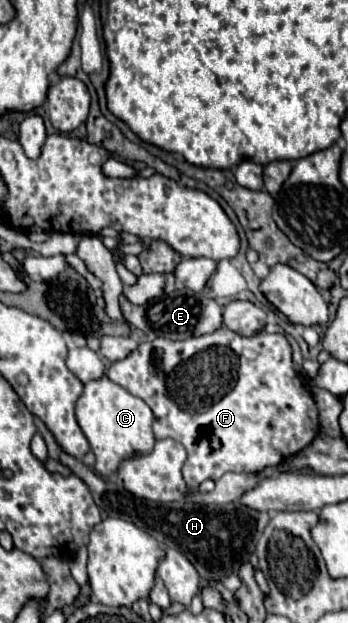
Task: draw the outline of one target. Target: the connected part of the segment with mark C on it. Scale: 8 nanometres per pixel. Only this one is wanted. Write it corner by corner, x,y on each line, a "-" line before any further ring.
107,376
85,384
85,390
77,400
75,414
83,434
91,444
91,450
97,456
95,472
99,472
103,478
115,474
125,458
131,458
135,454
149,454
153,450
155,438
151,430
151,408
141,398
127,392
123,386
111,382

